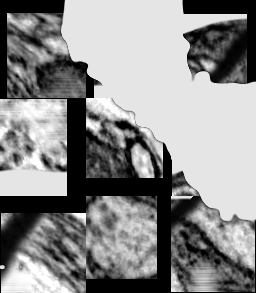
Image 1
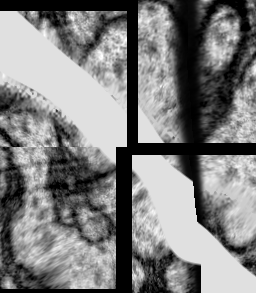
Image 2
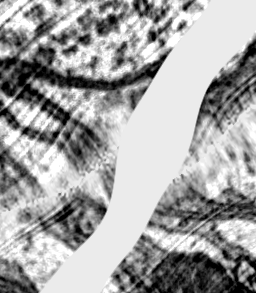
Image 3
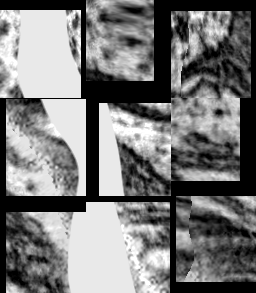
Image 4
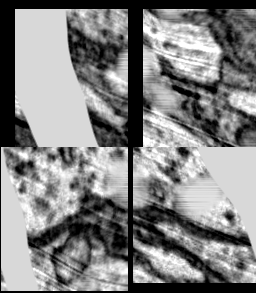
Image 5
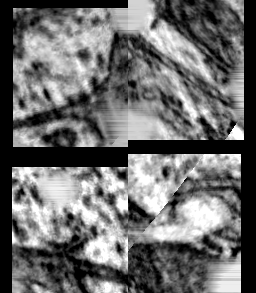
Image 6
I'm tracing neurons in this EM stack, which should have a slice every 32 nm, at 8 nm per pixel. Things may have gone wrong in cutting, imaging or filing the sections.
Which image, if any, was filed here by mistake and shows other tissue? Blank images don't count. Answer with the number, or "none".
2

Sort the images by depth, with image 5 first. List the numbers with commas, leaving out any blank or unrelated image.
5, 3, 4, 1, 6

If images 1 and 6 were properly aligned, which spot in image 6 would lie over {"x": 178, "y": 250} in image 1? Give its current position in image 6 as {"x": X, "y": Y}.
{"x": 207, "y": 31}

